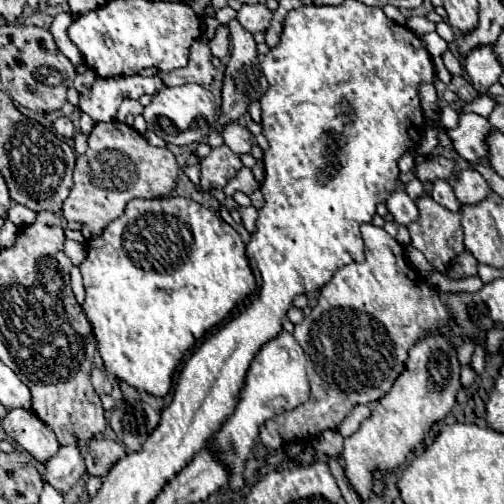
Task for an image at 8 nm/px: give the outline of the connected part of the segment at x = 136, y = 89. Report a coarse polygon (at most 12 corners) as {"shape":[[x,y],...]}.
{"shape":[[97,76],[79,108],[95,122],[117,120],[123,98],[157,94],[159,76]]}

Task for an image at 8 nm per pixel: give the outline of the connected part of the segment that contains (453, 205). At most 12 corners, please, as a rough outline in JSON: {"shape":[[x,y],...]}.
{"shape":[[447,180],[433,182],[431,198],[451,212],[459,212],[455,198]]}

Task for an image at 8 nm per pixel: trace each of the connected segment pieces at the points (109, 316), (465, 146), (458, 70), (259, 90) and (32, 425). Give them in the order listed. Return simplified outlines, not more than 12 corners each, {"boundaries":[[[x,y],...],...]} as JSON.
{"boundaries":[[[187,198],[131,200],[79,266],[105,370],[167,396],[255,292]],[[461,114],[449,130],[455,152],[473,164],[487,156],[495,128],[479,114]],[[451,52],[443,54],[451,76],[465,76],[461,62]],[[229,22],[221,126],[267,92],[253,36]],[[7,412],[1,426],[11,442],[43,464],[61,446],[33,412]]]}

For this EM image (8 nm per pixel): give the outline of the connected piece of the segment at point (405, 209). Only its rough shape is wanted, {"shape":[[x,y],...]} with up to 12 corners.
{"shape":[[405,190],[393,192],[387,208],[397,224],[419,218],[415,202]]}

